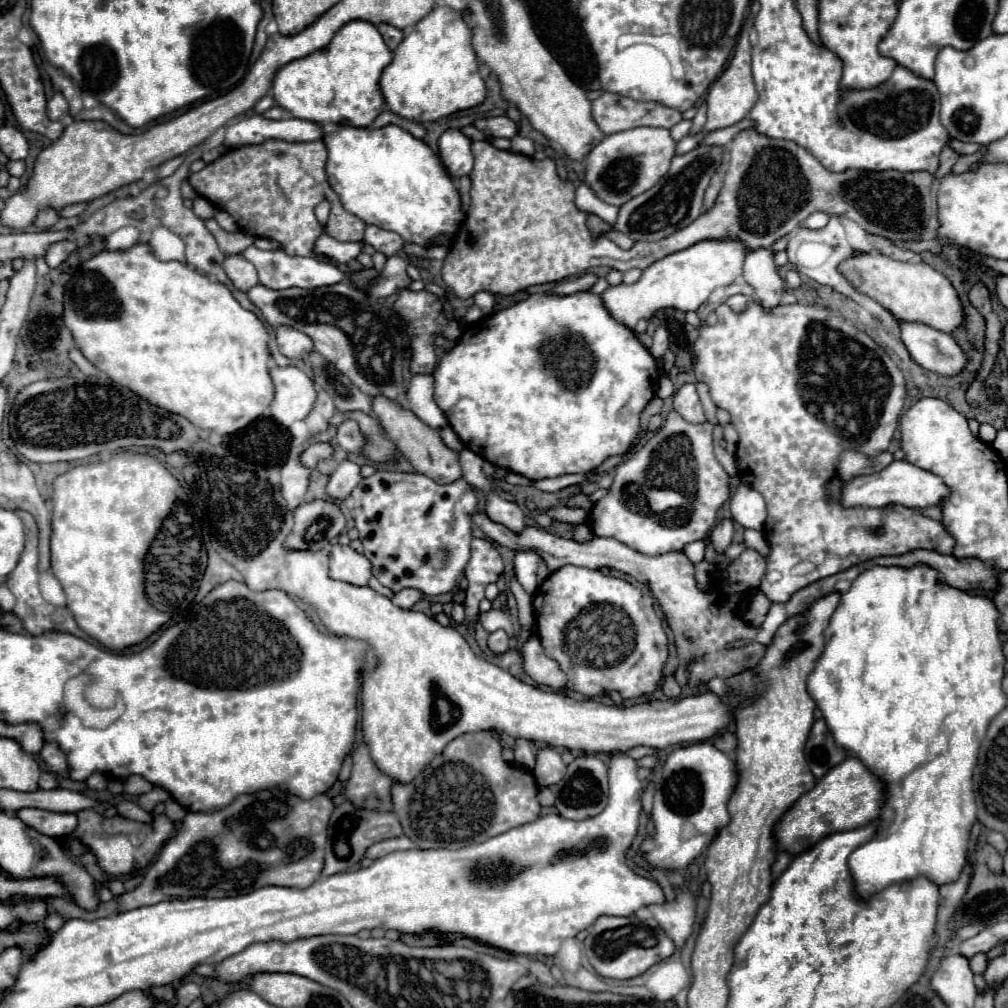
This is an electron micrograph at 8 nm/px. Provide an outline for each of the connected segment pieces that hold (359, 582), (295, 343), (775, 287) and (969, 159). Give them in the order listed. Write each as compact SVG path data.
M333 544L329 552L331 552L329 578L349 582L355 586L367 586L373 574L371 574L369 560L363 554L351 550L349 546L341 546L341 544Z
M277 326L277 346L281 350L281 354L289 356L289 358L305 358L305 354L309 354L309 350L313 350L313 342L307 334L303 334L301 330L293 328L293 326Z
M755 250L753 254L747 254L745 266L743 266L743 278L755 288L753 298L765 308L771 310L779 306L783 280L775 268L773 252L771 250Z
M981 148L979 152L975 152L975 154L971 154L971 156L961 156L959 160L957 160L957 164L953 166L953 172L965 172L973 162L977 162L977 160L981 160L983 156L987 154L987 148Z

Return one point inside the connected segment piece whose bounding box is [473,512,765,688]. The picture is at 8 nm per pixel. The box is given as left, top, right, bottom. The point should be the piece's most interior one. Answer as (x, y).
(701, 622)

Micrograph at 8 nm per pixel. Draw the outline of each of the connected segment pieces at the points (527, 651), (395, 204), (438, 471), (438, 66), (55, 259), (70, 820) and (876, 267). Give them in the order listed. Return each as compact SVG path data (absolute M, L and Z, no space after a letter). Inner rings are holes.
M531 636L529 642L523 646L523 666L525 672L537 682L537 684L545 684L551 686L553 690L567 690L567 676L561 670L561 666L547 658L543 648L541 648L541 640L537 636Z
M339 124L337 132L325 132L323 142L327 146L325 172L329 178L329 186L337 192L345 210L361 218L365 224L401 234L405 242L431 246L431 240L437 234L447 234L449 238L453 238L457 226L465 218L465 214L461 212L459 190L453 184L453 178L449 178L449 174L441 170L441 160L437 158L437 154L423 140L413 138L409 132L395 124L377 130Z
M375 396L373 398L373 406L371 406L373 414L383 422L383 428L387 430L387 434L395 440L395 444L399 446L399 452L403 454L405 460L409 460L413 464L413 468L429 478L433 478L435 482L441 484L449 484L461 478L461 466L459 466L459 452L449 450L437 428L429 428L425 422L421 422L411 410L403 408L401 404L393 402L387 396Z
M435 6L407 32L379 82L391 112L413 122L433 122L485 100L485 82L471 46L473 30L465 14L467 12L457 12L449 6Z
M65 240L65 242L57 242L47 250L45 262L49 264L49 268L57 268L59 264L63 264L71 252L77 250L77 244L73 240Z
M21 808L17 816L27 826L33 826L37 832L51 838L61 838L61 834L69 834L77 828L77 814L57 814L39 808Z
M859 252L839 264L839 272L849 280L849 284L877 300L895 318L907 322L925 322L943 332L951 332L963 324L963 306L953 284L935 268L925 262L899 262L885 254Z

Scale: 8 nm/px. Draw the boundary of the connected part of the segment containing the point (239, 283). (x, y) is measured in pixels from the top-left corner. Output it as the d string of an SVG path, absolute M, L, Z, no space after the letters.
M229 254L229 256L225 256L223 268L225 268L225 274L229 276L229 280L233 282L233 286L237 290L247 292L251 286L257 284L255 266L249 260L245 260L241 254Z

